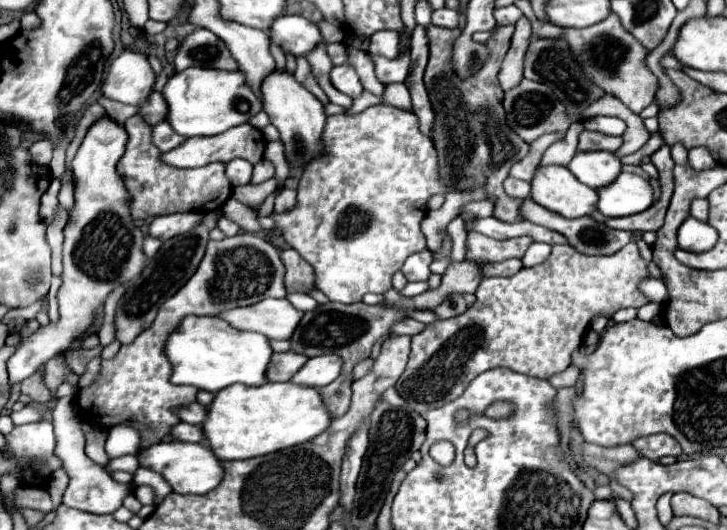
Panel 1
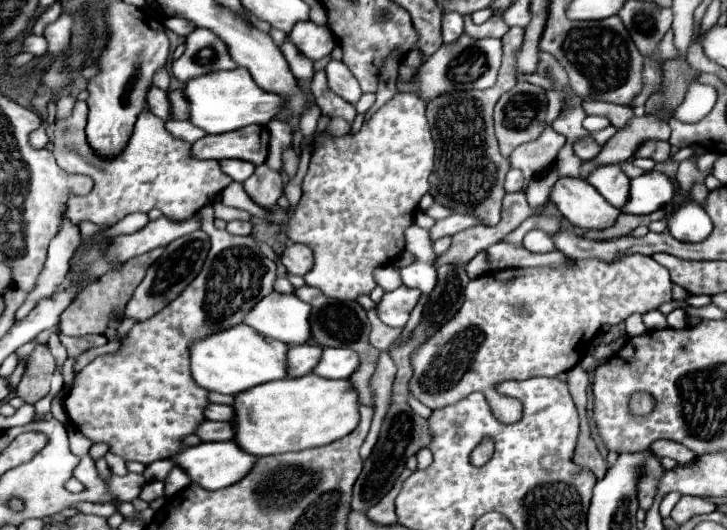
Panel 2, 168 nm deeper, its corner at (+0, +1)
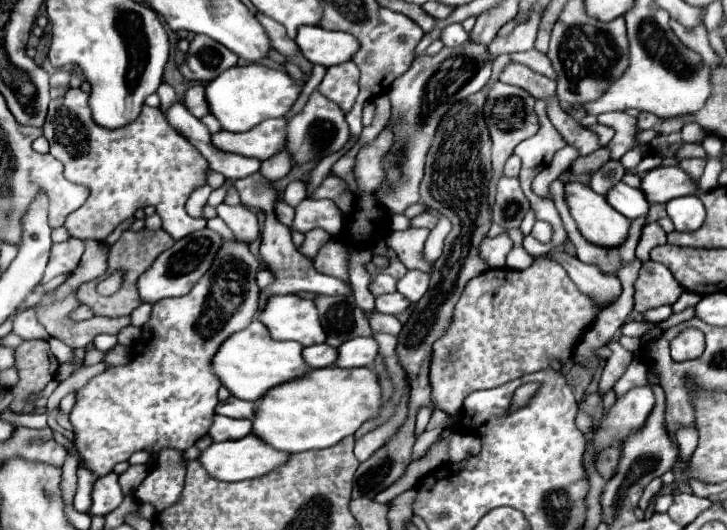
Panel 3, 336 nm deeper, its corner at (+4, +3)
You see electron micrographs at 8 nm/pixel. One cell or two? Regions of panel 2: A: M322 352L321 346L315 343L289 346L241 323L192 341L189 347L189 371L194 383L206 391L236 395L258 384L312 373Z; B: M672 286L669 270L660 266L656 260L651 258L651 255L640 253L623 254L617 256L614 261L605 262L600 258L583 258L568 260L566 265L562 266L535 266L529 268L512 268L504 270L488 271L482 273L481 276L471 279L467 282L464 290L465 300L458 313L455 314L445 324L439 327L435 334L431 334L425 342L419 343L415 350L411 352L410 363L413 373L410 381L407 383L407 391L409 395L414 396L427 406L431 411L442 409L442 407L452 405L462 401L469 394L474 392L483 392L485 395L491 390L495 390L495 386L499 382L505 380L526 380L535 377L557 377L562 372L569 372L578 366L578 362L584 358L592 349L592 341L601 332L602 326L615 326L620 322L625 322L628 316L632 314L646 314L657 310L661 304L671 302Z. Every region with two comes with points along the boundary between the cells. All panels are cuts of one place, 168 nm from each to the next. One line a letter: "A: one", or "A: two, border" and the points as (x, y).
A: two, border (290, 346), (285, 355), (287, 376)
B: one

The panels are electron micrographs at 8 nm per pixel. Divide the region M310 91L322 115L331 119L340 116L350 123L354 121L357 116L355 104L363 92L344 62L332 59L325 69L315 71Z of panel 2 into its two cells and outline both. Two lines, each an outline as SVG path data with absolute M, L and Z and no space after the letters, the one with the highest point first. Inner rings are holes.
M332 59L326 65L325 71L330 90L344 98L346 102L355 105L363 92L348 66L342 61Z
M325 69L315 71L310 86L312 100L320 107L322 115L328 115L329 118L345 118L347 122L352 123L357 116L356 107L344 98L332 92L328 87Z

